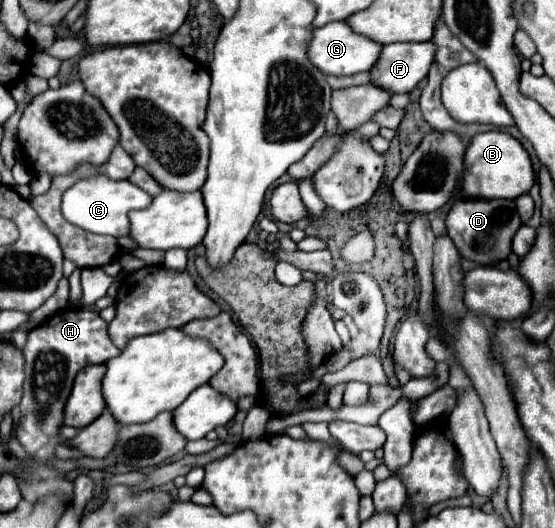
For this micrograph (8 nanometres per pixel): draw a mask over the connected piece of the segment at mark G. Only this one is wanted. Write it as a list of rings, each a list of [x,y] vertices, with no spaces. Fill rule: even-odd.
[[[333,21],[313,31],[313,39],[309,43],[309,59],[325,75],[355,75],[359,71],[369,71],[371,65],[375,65],[375,61],[379,59],[381,47],[383,45],[355,33],[347,25],[347,21]],[[353,65],[365,65],[365,67],[353,67]]]

